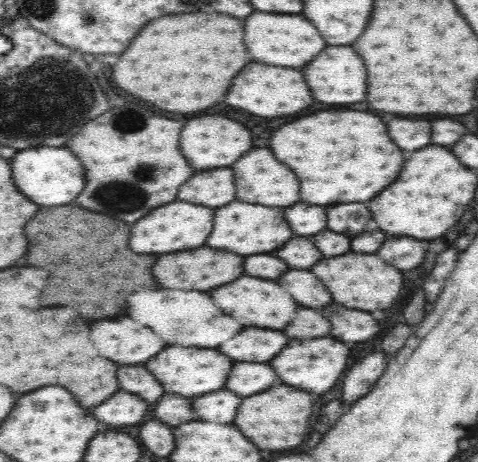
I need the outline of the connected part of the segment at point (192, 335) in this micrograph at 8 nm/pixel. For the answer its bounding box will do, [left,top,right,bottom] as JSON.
[124,288,240,348]

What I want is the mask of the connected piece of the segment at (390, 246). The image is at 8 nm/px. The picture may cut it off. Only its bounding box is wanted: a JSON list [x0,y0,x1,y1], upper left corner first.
[376,238,424,270]

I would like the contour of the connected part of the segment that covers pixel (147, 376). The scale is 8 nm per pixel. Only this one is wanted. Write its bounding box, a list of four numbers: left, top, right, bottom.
[116,366,162,402]

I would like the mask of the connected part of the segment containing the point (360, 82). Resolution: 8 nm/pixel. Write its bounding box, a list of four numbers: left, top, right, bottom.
[302,46,366,104]

